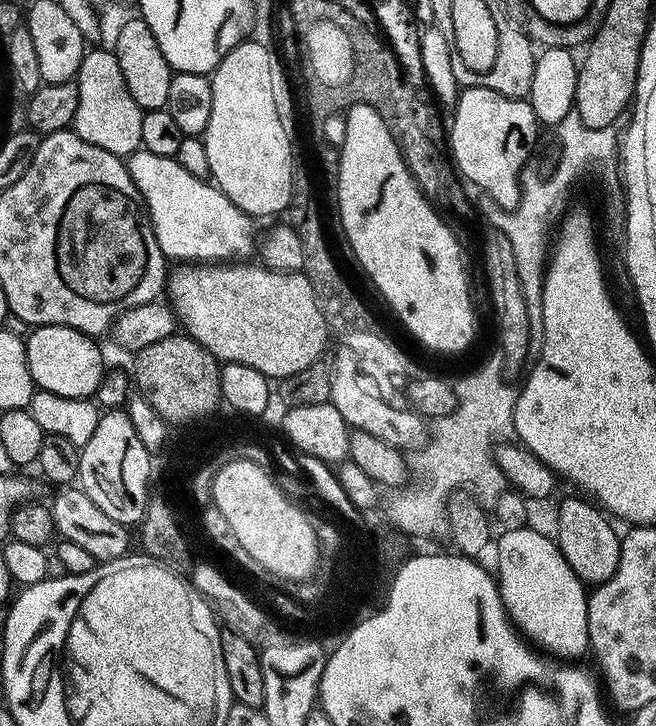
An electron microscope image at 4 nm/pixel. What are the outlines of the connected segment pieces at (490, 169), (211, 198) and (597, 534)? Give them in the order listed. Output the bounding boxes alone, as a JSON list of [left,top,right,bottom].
[[450,88,538,211],[126,150,254,262],[556,498,621,586]]

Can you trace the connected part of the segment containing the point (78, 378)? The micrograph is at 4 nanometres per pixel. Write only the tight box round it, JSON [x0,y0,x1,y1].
[26,324,104,399]

